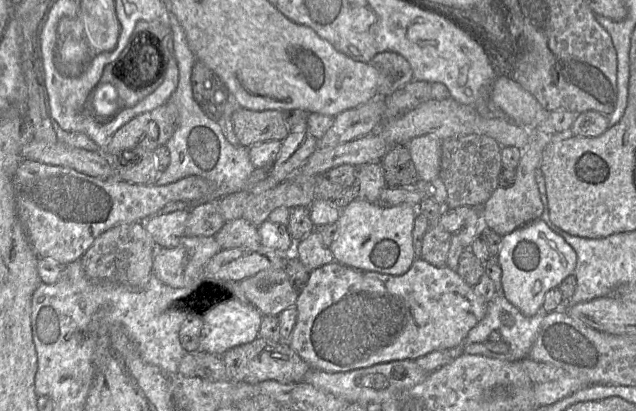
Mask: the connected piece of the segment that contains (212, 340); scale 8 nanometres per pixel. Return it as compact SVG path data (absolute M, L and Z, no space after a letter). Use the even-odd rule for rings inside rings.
M209 297L200 306L203 327L200 350L222 356L228 350L250 343L259 337L263 315L251 304L230 299L228 302L203 312Z

